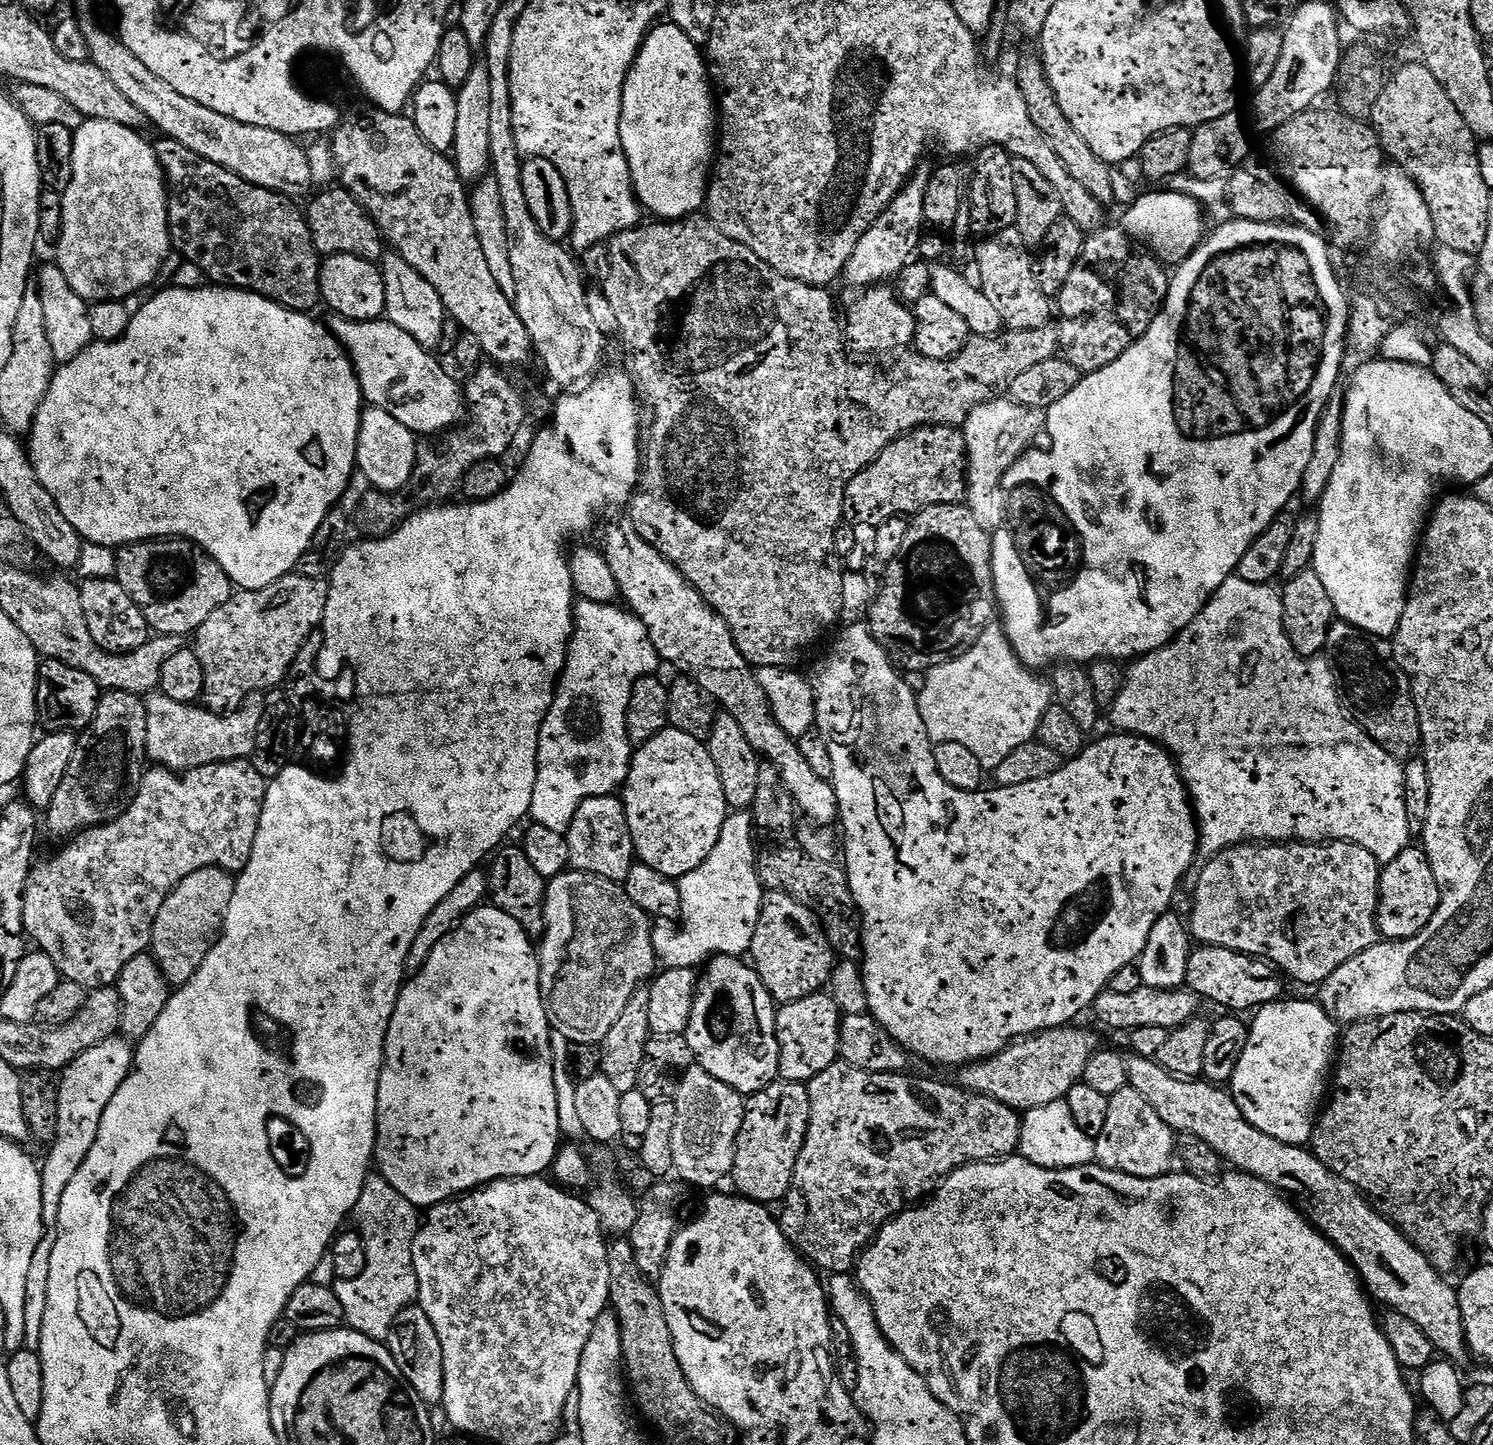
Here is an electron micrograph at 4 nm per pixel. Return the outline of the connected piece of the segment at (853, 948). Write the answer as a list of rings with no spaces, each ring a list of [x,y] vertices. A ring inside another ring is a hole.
[[[780,846],[777,852],[768,852],[759,857],[760,880],[768,892],[781,892],[793,896],[798,902],[807,904],[820,924],[832,951],[837,957],[854,960],[864,959],[864,938],[862,935],[862,917],[854,902],[854,894],[848,885],[847,871],[839,863],[815,861],[797,846]]]

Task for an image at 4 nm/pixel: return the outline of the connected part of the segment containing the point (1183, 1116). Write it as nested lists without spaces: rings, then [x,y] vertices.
[[[1135,1054],[1127,1057],[1128,1083],[1170,1126],[1173,1133],[1189,1132],[1198,1134],[1202,1142],[1214,1146],[1214,1150],[1220,1155],[1225,1165],[1231,1166],[1235,1171],[1245,1172],[1247,1176],[1257,1176],[1262,1182],[1266,1182],[1271,1188],[1275,1188],[1281,1194],[1287,1194],[1294,1201],[1297,1208],[1303,1212],[1305,1218],[1313,1224],[1326,1239],[1334,1245],[1338,1251],[1353,1264],[1364,1281],[1369,1295],[1373,1301],[1381,1300],[1385,1309],[1404,1315],[1414,1322],[1417,1329],[1433,1343],[1435,1351],[1441,1357],[1447,1358],[1456,1366],[1463,1366],[1470,1360],[1470,1349],[1466,1343],[1466,1325],[1464,1323],[1464,1309],[1460,1306],[1460,1294],[1455,1287],[1447,1284],[1445,1277],[1430,1263],[1426,1254],[1418,1250],[1418,1246],[1410,1243],[1405,1236],[1396,1229],[1393,1224],[1377,1212],[1366,1199],[1364,1193],[1358,1191],[1346,1178],[1342,1178],[1325,1166],[1316,1153],[1301,1145],[1288,1145],[1264,1134],[1256,1129],[1242,1110],[1236,1104],[1231,1091],[1223,1087],[1210,1084],[1200,1078],[1181,1078],[1172,1076],[1155,1060],[1147,1060]]]

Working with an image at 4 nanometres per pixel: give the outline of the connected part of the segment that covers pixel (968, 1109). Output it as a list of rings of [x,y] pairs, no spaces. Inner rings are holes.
[[[837,1062],[807,1083],[812,1117],[792,1188],[782,1204],[784,1213],[779,1213],[778,1219],[792,1247],[817,1269],[825,1268],[825,1273],[851,1273],[854,1261],[880,1229],[893,1216],[931,1197],[956,1168],[999,1162],[1019,1149],[1022,1116],[1017,1109],[989,1096],[966,1092],[955,1083],[915,1080],[908,1075],[867,1072]]]

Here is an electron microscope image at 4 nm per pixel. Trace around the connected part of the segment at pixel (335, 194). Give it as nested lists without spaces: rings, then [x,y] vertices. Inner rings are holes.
[[[332,186],[321,192],[324,192],[321,196],[311,197],[312,205],[306,208],[312,241],[320,256],[354,254],[363,260],[379,261],[385,255],[386,241],[380,234],[380,227],[372,221],[371,214],[343,186]]]

